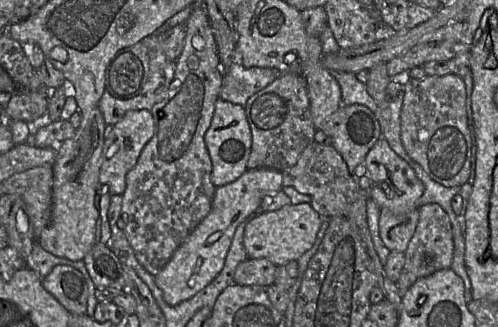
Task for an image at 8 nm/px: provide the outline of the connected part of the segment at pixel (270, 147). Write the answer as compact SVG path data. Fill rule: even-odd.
M284 74L252 95L244 105L252 144L248 169L284 170L293 166L302 151L313 141L316 128L312 121L307 81L302 75Z

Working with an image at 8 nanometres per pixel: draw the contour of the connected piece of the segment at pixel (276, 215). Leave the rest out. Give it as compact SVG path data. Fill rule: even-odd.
M311 203L288 204L279 210L262 212L245 226L243 244L250 259L266 258L277 267L297 260L316 240L321 227L321 216Z

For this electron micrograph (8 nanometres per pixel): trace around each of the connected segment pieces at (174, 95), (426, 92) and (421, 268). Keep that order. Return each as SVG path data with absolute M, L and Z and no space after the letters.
M203 4L193 7L185 23L183 49L174 65L174 79L167 96L151 112L154 135L126 176L122 219L137 261L156 275L177 248L207 216L216 187L211 182L212 161L204 135L219 98L223 72L216 41Z
M456 74L404 79L400 113L401 142L407 155L435 182L446 186L467 183L471 170L470 121L463 79Z
M429 203L418 208L416 230L404 252L405 262L401 275L396 282L401 297L419 279L436 271L451 267L454 243L453 231L447 213L436 203Z

